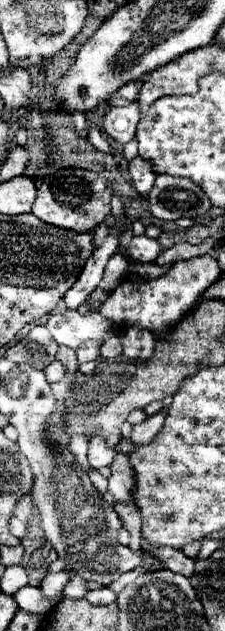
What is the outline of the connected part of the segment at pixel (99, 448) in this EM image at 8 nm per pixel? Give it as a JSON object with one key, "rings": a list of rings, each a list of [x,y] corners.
{"rings":[[[92,436],[90,438],[90,448],[88,448],[88,462],[92,468],[102,468],[102,466],[110,466],[112,460],[116,456],[116,450],[106,446],[104,438]]]}

